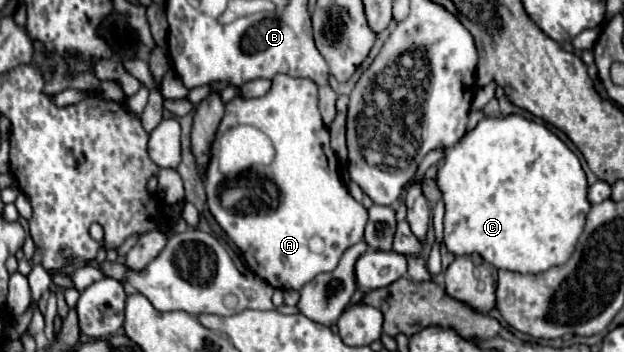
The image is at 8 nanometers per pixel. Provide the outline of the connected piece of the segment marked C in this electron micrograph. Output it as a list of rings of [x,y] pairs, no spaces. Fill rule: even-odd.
[[[516,113],[484,117],[458,143],[446,147],[436,183],[446,205],[444,245],[448,251],[480,253],[494,267],[518,273],[540,273],[562,265],[572,255],[590,209],[588,183],[578,157],[550,129]]]

